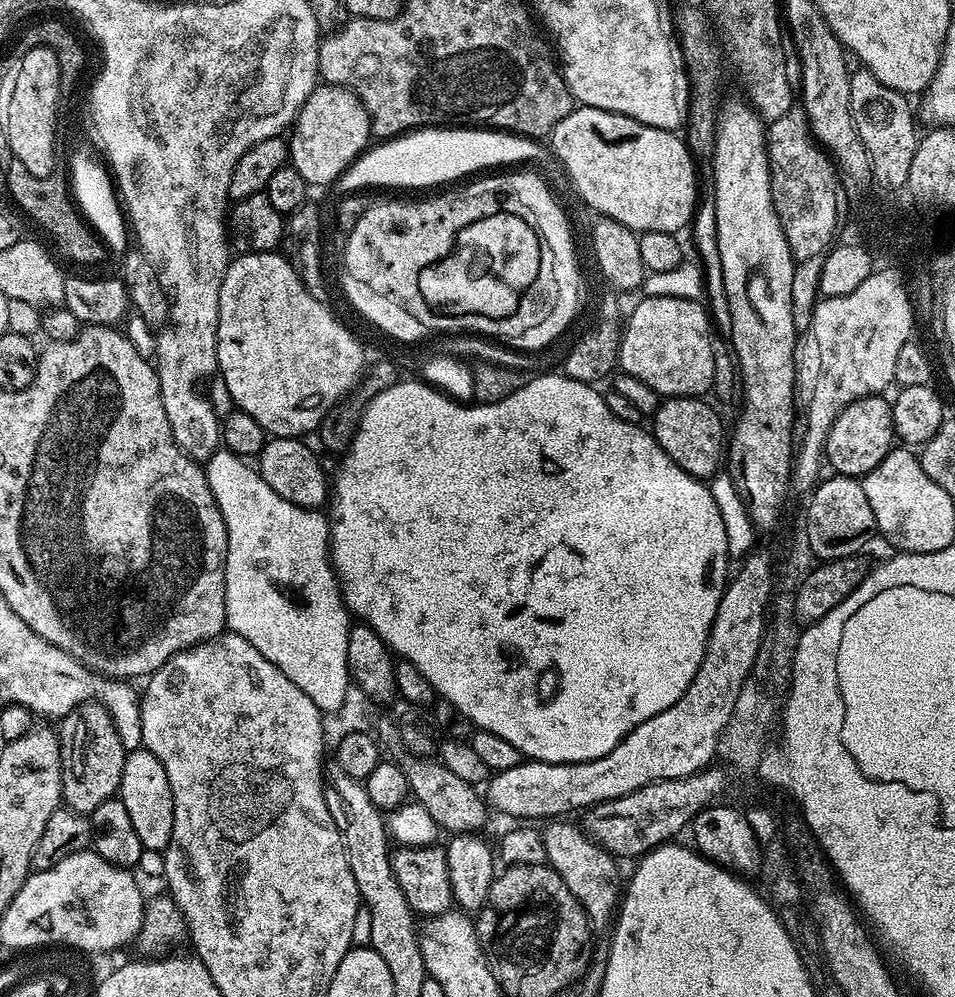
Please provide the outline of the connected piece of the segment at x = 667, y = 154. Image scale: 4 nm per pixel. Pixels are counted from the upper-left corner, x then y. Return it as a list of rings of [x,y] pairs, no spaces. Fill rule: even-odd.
[[[583,106],[573,107],[572,113],[566,118],[562,118],[562,122],[558,122],[558,126],[551,132],[550,141],[552,140],[552,148],[556,151],[556,156],[560,159],[562,167],[568,171],[568,176],[572,179],[572,184],[576,187],[576,192],[593,208],[593,213],[601,216],[609,216],[618,222],[622,222],[622,226],[631,228],[633,232],[639,234],[642,232],[671,232],[679,233],[679,228],[687,229],[690,221],[693,219],[698,203],[698,186],[696,190],[696,168],[694,157],[685,141],[676,137],[675,131],[666,128],[655,128],[654,126],[646,126],[642,122],[638,122],[629,116],[623,116],[617,112],[607,112],[606,110],[598,110],[597,108],[586,108]]]

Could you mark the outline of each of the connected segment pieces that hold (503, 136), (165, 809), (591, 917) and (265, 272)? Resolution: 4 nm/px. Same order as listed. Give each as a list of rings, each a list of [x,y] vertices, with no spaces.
[[[433,126],[413,130],[389,139],[381,148],[365,151],[340,177],[339,187],[364,188],[367,184],[393,184],[396,188],[428,188],[431,184],[448,184],[459,176],[492,170],[495,164],[516,166],[519,160],[536,160],[540,148],[535,139],[503,130],[473,130],[468,126]]]
[[[131,749],[125,758],[119,789],[120,799],[130,813],[131,822],[138,831],[145,851],[162,852],[167,848],[173,833],[173,798],[169,780],[162,764],[148,749]]]
[[[548,822],[543,825],[547,863],[560,875],[562,882],[566,882],[570,894],[578,898],[593,929],[607,929],[622,898],[622,880],[620,884],[620,872],[616,869],[617,857],[606,851],[601,844],[588,839],[577,825],[576,829],[574,825],[564,823],[568,822]]]
[[[249,252],[240,254],[229,263],[224,275],[224,290],[222,293],[222,306],[218,310],[218,346],[216,347],[216,366],[218,375],[226,382],[226,390],[230,390],[233,405],[239,411],[250,414],[258,426],[264,428],[265,433],[272,438],[304,438],[307,432],[315,433],[319,429],[322,418],[333,408],[341,396],[350,391],[360,379],[365,367],[364,352],[360,349],[358,341],[352,337],[352,332],[344,324],[339,324],[332,317],[329,305],[323,300],[316,300],[306,290],[306,286],[298,278],[298,274],[292,269],[292,263],[288,257],[275,252]]]

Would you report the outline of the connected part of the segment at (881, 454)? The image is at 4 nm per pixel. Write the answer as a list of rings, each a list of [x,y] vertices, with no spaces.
[[[880,394],[867,396],[861,400],[856,400],[850,406],[846,406],[846,410],[842,410],[842,414],[838,414],[838,418],[824,443],[824,454],[827,463],[832,463],[833,469],[831,471],[833,473],[863,478],[870,470],[874,470],[874,466],[878,466],[882,462],[882,458],[886,458],[888,452],[892,451],[894,447],[892,406],[887,399],[885,401],[884,399],[885,397]]]

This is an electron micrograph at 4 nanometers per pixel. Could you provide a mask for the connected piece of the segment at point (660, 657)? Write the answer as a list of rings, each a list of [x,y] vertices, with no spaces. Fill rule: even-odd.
[[[540,374],[536,380],[522,386],[516,393],[502,398],[501,401],[493,404],[477,403],[476,408],[468,408],[472,406],[457,402],[423,379],[401,379],[399,384],[390,386],[390,390],[382,390],[366,406],[356,435],[352,437],[352,446],[343,453],[341,460],[344,461],[341,462],[340,469],[336,472],[336,480],[334,476],[334,483],[330,488],[330,505],[332,504],[332,512],[336,515],[330,520],[330,563],[344,597],[344,606],[349,613],[359,623],[372,628],[374,634],[378,634],[378,638],[382,638],[382,642],[386,642],[389,650],[399,659],[408,660],[414,666],[418,666],[422,678],[426,678],[426,682],[434,686],[437,697],[449,700],[454,707],[462,710],[462,714],[466,714],[466,718],[470,718],[470,722],[477,729],[498,734],[498,738],[506,738],[506,742],[510,742],[510,746],[517,748],[525,757],[545,760],[551,764],[577,764],[610,754],[610,750],[614,750],[614,746],[618,746],[618,742],[622,742],[642,722],[654,718],[654,714],[662,714],[662,710],[674,706],[674,702],[678,702],[682,694],[686,694],[694,674],[698,674],[702,666],[708,635],[718,614],[718,602],[730,579],[730,571],[728,572],[730,542],[726,538],[726,525],[722,522],[718,502],[714,502],[712,497],[711,487],[703,479],[682,470],[682,466],[678,466],[678,462],[674,462],[674,458],[670,458],[670,454],[662,450],[662,446],[647,427],[622,422],[622,418],[618,418],[610,410],[607,399],[603,395],[599,396],[596,390],[593,385],[584,384],[581,380],[572,380],[563,374],[557,376]]]

